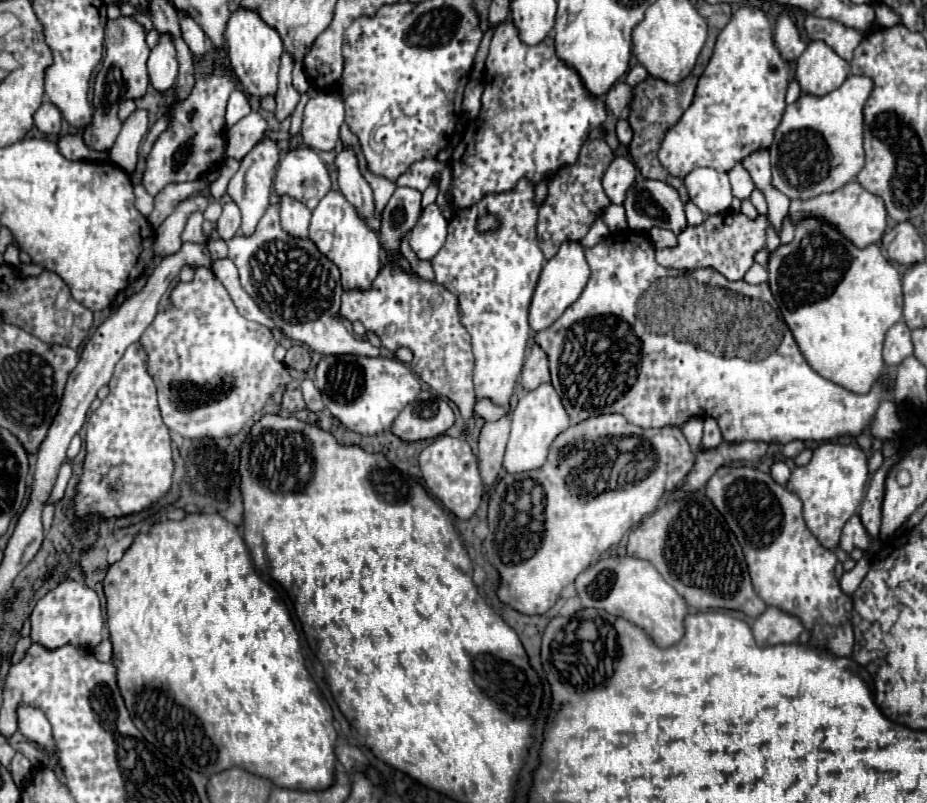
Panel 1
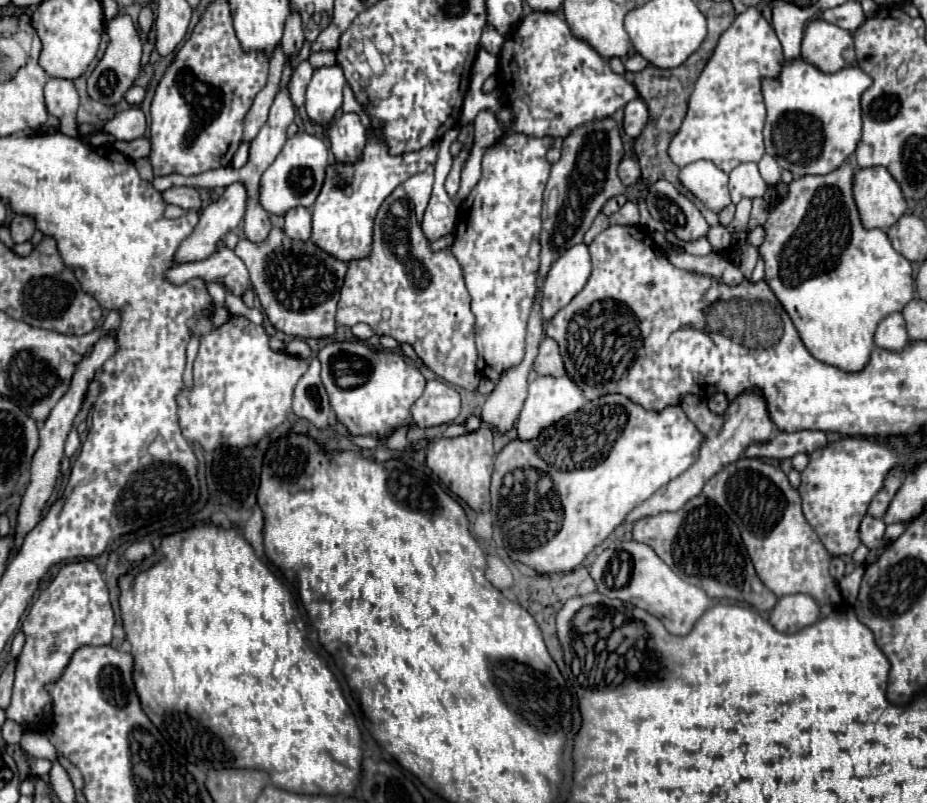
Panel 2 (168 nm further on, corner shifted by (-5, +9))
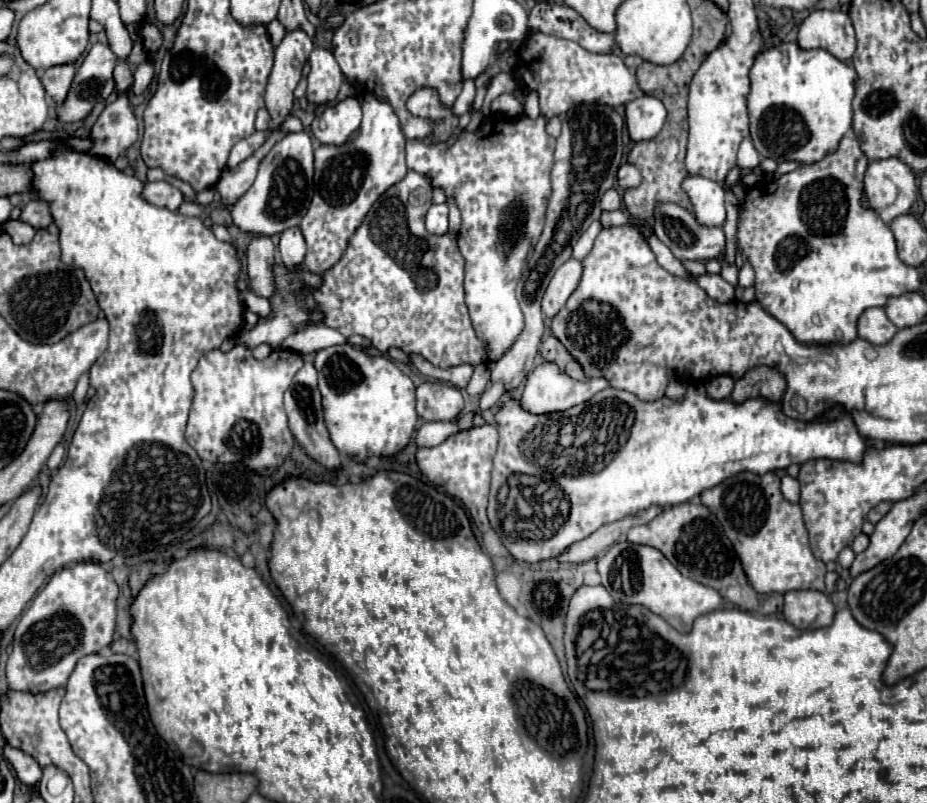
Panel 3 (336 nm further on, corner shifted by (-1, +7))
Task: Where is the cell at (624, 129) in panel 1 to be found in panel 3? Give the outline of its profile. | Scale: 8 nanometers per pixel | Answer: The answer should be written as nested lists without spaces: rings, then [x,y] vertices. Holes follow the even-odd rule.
[[[641,96],[627,104],[625,124],[633,142],[651,140],[665,122],[665,106],[653,96]]]

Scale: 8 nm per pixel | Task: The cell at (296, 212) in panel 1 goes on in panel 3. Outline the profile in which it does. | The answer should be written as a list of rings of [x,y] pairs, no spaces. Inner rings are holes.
[[[299,226],[287,228],[281,232],[281,242],[279,242],[279,252],[281,260],[285,266],[295,268],[295,264],[301,264],[305,258],[305,238],[299,230]]]

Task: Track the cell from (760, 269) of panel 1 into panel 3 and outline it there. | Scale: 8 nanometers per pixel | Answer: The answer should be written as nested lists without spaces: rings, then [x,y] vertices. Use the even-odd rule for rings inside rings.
[[[745,260],[743,262],[743,266],[739,268],[739,286],[753,286],[753,268],[751,268],[751,264],[749,264],[749,260]]]

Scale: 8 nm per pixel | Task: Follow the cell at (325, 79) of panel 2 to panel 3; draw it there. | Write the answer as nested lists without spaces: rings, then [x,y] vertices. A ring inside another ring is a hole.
[[[313,48],[309,56],[309,76],[307,76],[307,102],[313,106],[327,104],[337,98],[343,84],[343,72],[325,48]]]

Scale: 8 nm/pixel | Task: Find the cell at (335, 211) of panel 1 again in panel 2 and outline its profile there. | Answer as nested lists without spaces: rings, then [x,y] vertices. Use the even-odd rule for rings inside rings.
[[[369,126],[371,136],[365,142],[361,158],[357,162],[333,162],[327,166],[323,188],[313,204],[313,234],[311,242],[319,246],[323,252],[339,258],[341,262],[351,262],[353,258],[363,258],[371,252],[373,242],[373,218],[383,204],[383,200],[407,178],[423,172],[429,164],[437,160],[437,144],[429,144],[423,150],[407,152],[399,156],[391,156],[387,144],[379,134],[375,134],[375,126]]]

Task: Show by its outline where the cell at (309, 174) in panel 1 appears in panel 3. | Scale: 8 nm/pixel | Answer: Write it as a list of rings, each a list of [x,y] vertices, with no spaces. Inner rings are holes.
[[[297,132],[297,134],[287,134],[283,140],[279,140],[269,154],[261,160],[257,178],[253,182],[253,186],[231,206],[231,216],[233,216],[233,224],[249,234],[265,234],[265,236],[273,236],[273,234],[281,234],[287,228],[299,226],[301,218],[305,216],[311,198],[313,198],[313,142],[305,132]]]

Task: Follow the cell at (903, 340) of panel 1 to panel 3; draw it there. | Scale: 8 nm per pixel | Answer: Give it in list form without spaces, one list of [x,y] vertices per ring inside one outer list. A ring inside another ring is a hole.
[[[869,308],[859,318],[857,332],[859,332],[859,338],[875,346],[881,346],[881,344],[887,344],[897,334],[897,328],[895,324],[891,324],[891,320],[887,320],[887,314],[883,308]]]

